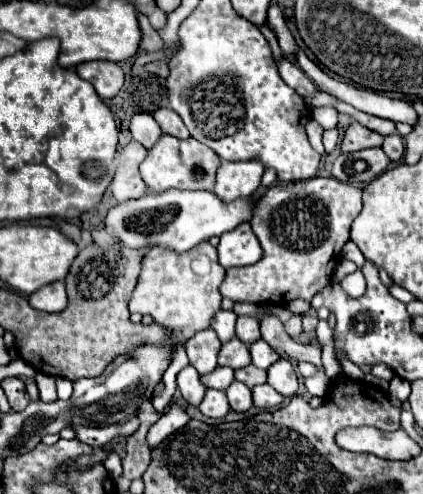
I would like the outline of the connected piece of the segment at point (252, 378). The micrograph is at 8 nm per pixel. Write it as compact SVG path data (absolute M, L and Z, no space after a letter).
M250 363L248 367L240 367L240 369L236 371L236 379L240 379L242 383L248 383L248 387L252 389L252 387L256 387L256 385L266 383L266 371Z

